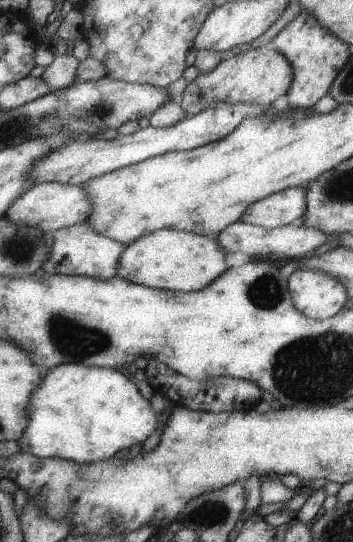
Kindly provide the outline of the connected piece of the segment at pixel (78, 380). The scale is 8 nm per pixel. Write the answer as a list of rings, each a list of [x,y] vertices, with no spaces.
[[[80,363],[58,365],[46,371],[42,383],[34,389],[28,405],[28,425],[22,437],[16,441],[22,452],[39,458],[64,458],[76,463],[104,461],[122,449],[130,449],[136,443],[144,443],[160,427],[158,413],[152,409],[134,381],[110,368],[86,367]]]

